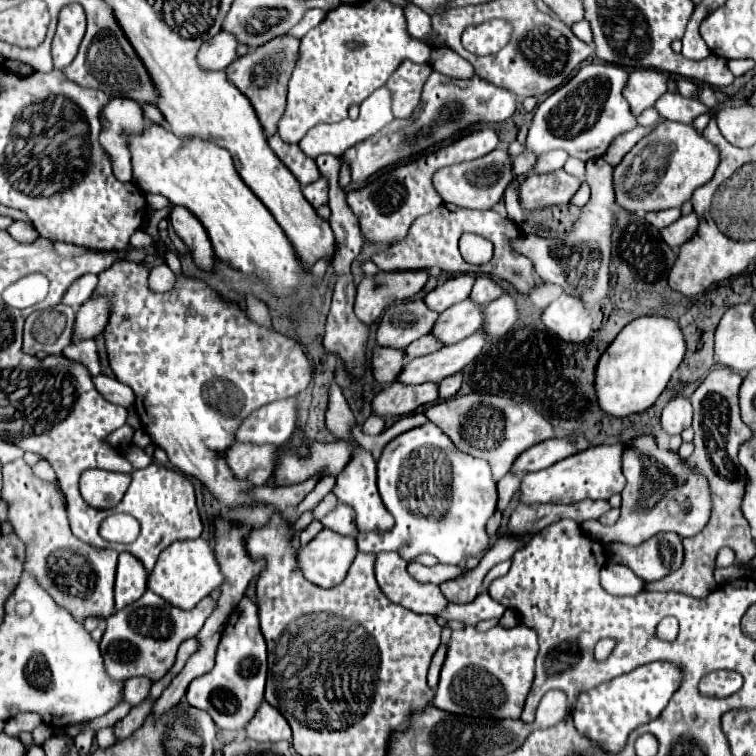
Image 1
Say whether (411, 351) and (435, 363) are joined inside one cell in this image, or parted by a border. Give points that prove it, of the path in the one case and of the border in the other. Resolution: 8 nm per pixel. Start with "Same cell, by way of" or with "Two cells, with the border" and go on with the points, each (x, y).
Two cells, with the border (406, 362), (411, 361), (411, 359), (416, 359), (417, 357), (422, 357), (423, 355), (430, 355), (431, 353), (438, 351), (441, 347)

